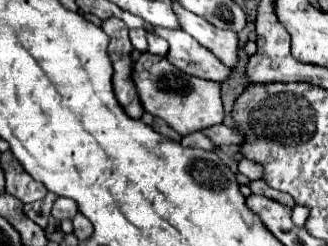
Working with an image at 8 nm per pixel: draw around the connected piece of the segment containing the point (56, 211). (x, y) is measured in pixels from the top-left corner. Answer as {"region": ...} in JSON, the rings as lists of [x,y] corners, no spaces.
{"region":[[[58,198],[52,206],[52,218],[56,222],[74,218],[76,214],[78,214],[78,204],[74,204],[74,200],[70,200],[70,198]]]}

